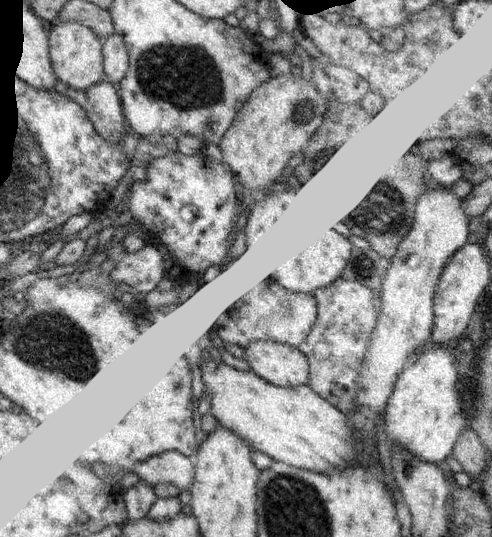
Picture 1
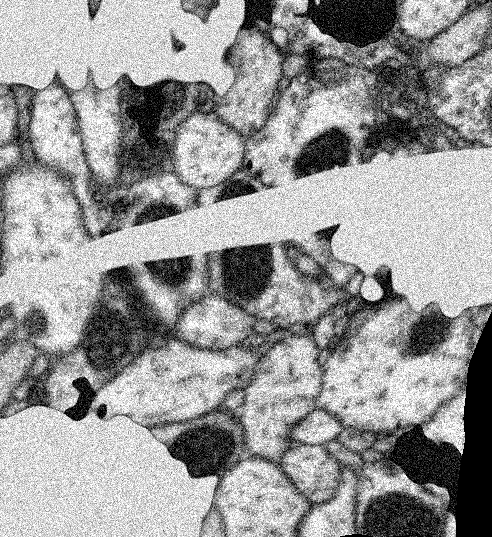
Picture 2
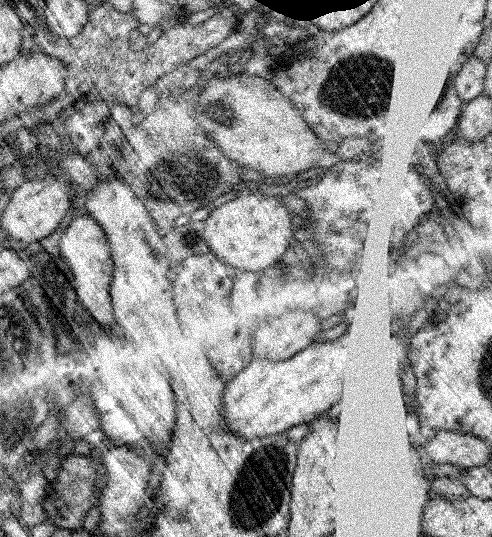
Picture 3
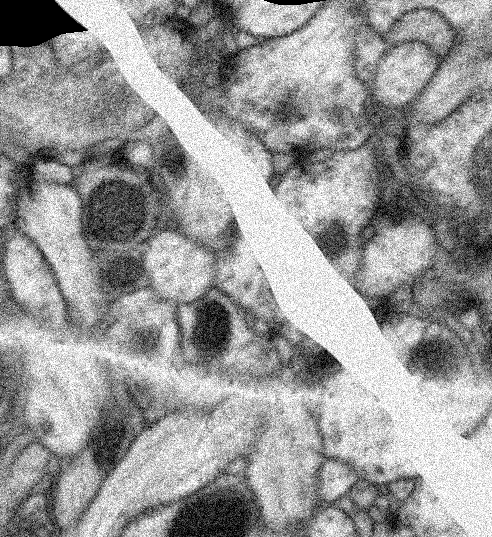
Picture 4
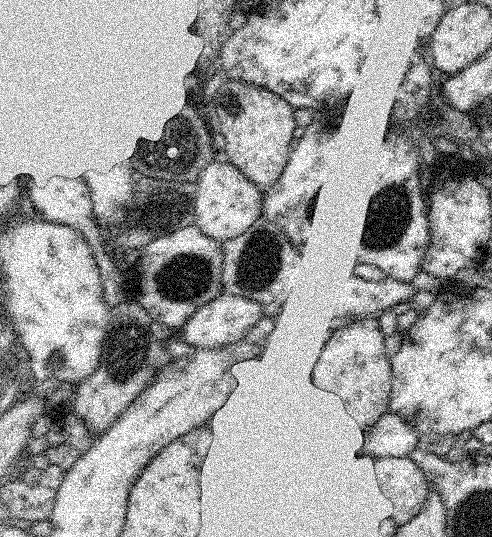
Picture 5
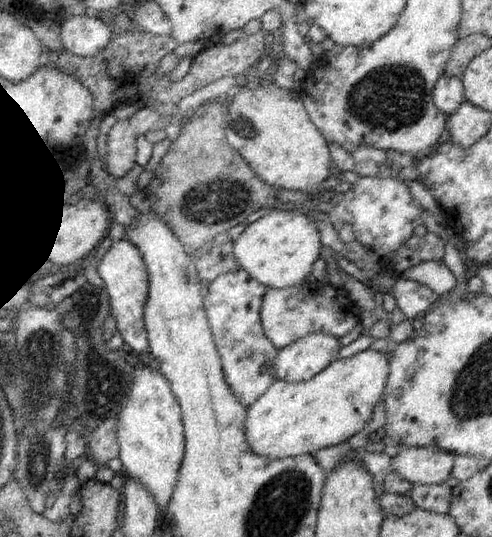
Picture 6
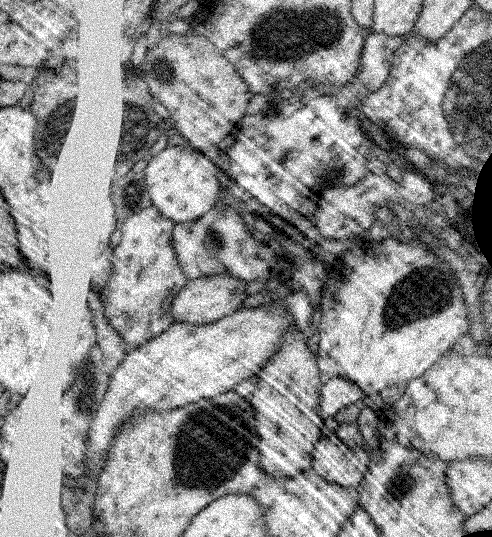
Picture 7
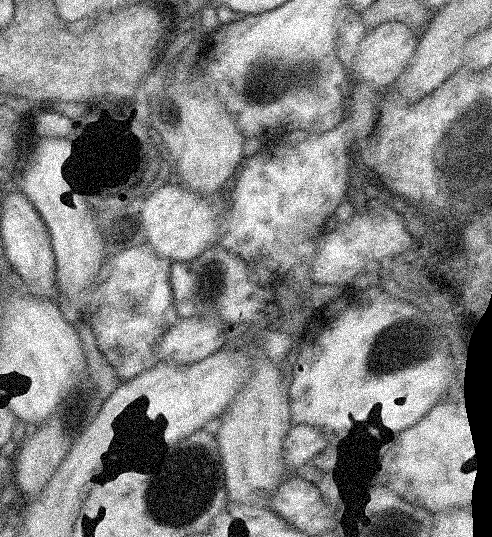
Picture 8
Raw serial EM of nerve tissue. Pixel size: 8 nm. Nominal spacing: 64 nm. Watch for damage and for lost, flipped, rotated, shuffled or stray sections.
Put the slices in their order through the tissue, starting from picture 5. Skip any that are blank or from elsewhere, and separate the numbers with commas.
5, 2, 4, 8, 7, 1, 3, 6

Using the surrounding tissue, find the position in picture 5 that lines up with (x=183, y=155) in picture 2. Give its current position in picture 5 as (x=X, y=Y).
(x=208, y=206)

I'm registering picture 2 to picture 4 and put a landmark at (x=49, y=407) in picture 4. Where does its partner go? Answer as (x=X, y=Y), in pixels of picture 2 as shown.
(x=45, y=303)

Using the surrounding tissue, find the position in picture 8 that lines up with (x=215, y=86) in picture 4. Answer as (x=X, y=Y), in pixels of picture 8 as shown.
(x=192, y=64)

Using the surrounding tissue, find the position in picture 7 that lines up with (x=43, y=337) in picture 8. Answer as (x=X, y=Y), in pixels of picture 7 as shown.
(x=23, y=305)

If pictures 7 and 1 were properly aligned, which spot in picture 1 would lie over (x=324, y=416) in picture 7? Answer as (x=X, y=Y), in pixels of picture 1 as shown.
(x=190, y=491)

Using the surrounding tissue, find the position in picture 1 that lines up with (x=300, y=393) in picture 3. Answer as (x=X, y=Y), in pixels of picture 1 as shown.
(x=252, y=416)

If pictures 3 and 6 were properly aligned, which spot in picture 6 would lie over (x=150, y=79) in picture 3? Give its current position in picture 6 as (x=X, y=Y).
(x=184, y=101)

